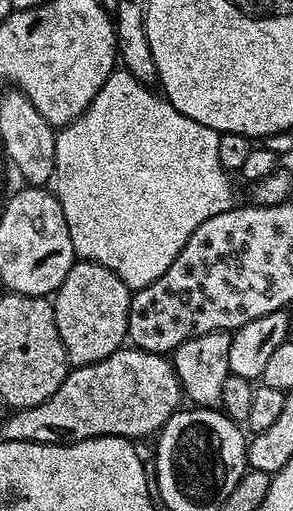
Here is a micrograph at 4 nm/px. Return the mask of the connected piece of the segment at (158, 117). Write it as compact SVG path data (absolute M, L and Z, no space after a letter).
M114 70L110 74L110 78L106 78L102 90L98 90L98 94L94 94L94 102L90 102L88 109L77 120L63 125L57 131L54 146L54 166L56 167L54 195L62 206L62 214L66 214L70 242L74 242L77 257L90 262L98 262L98 266L106 266L106 270L114 270L114 274L118 274L118 278L122 278L122 282L126 282L126 286L130 290L150 286L156 279L161 278L162 274L169 270L178 254L182 252L182 248L186 246L186 242L194 234L194 230L208 218L233 208L238 200L231 182L228 181L231 180L229 173L225 172L223 166L218 162L220 133L210 130L210 126L202 126L198 122L194 122L194 118L186 118L186 114L177 110L159 91L156 91L157 93L152 91L156 90L143 84L138 78L134 78L134 74Z

